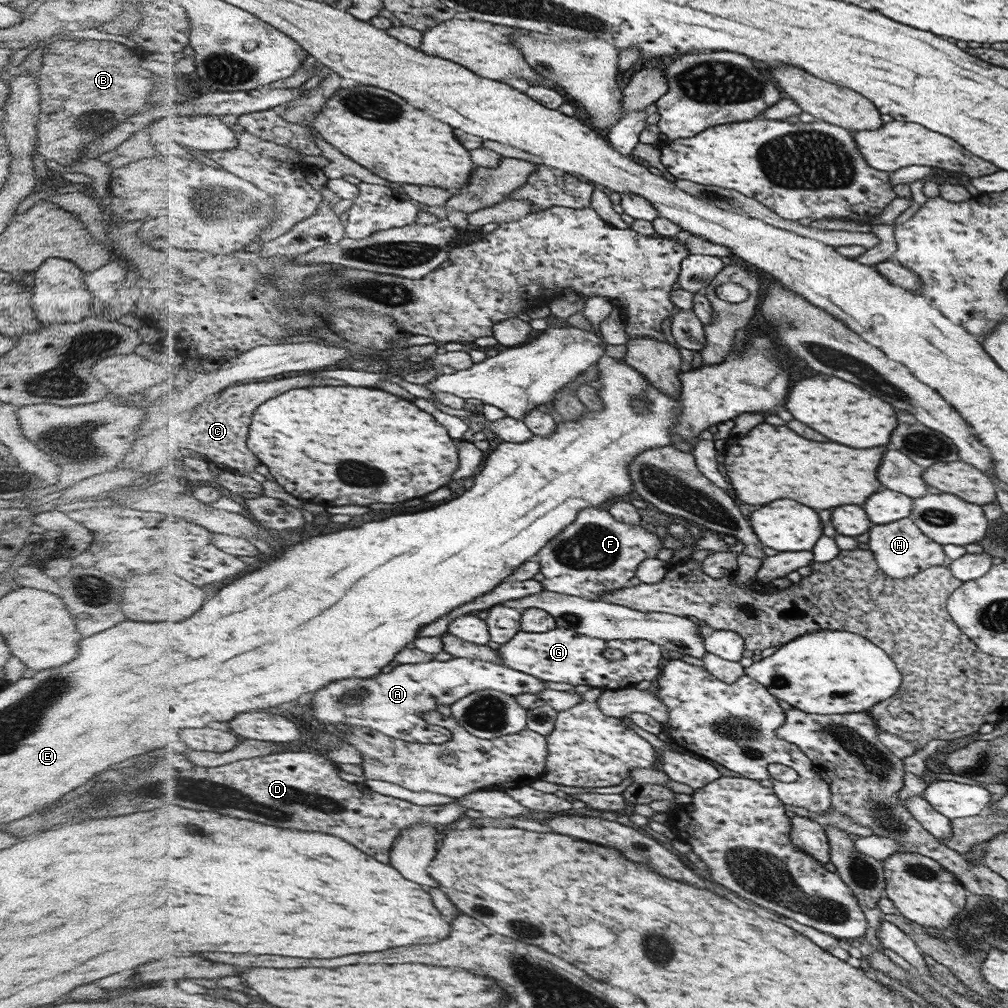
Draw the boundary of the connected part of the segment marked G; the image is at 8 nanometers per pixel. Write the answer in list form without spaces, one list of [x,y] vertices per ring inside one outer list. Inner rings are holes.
[[[556,628],[548,632],[533,633],[532,631],[517,632],[508,642],[500,644],[497,649],[501,662],[504,666],[531,674],[540,680],[548,682],[566,682],[574,686],[586,685],[591,688],[601,688],[604,690],[626,689],[628,686],[635,686],[642,680],[654,682],[658,678],[662,666],[661,646],[649,640],[602,640],[591,636],[578,634],[576,631]],[[615,648],[623,652],[622,660],[608,660],[602,656],[602,650]]]

